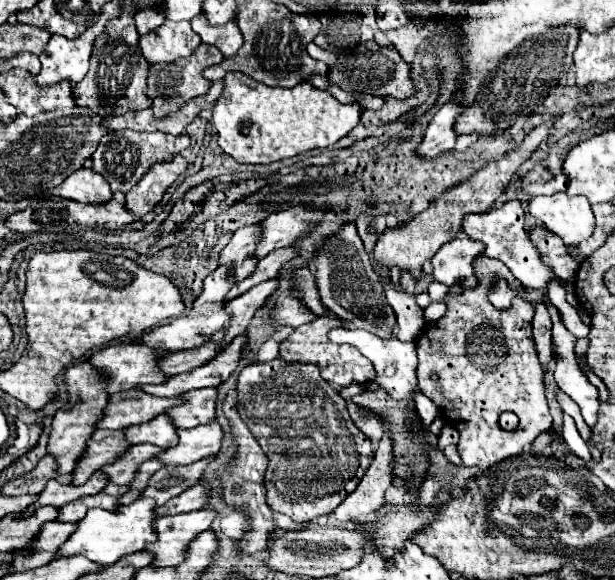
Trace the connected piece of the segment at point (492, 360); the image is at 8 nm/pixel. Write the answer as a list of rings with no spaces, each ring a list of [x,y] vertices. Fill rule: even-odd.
[[[484,256],[480,268],[484,268],[480,288],[466,290],[446,300],[446,314],[438,322],[426,324],[418,336],[416,376],[420,390],[434,400],[442,418],[460,432],[458,450],[462,462],[486,470],[494,462],[528,452],[536,436],[550,430],[552,416],[544,396],[544,368],[538,362],[532,340],[534,308],[516,297],[508,312],[496,312],[488,302],[490,276],[504,276],[508,284],[516,284],[516,288],[522,286],[498,260]],[[432,372],[438,374],[436,382],[430,378]],[[502,412],[514,412],[520,418],[520,426],[514,432],[506,432],[498,426]]]

